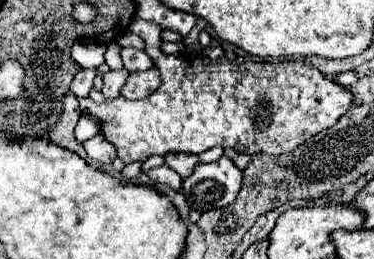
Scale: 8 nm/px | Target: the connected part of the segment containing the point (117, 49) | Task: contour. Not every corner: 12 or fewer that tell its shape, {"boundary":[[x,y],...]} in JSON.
{"boundary":[[115,42],[107,45],[105,62],[112,70],[123,68],[122,47]]}

